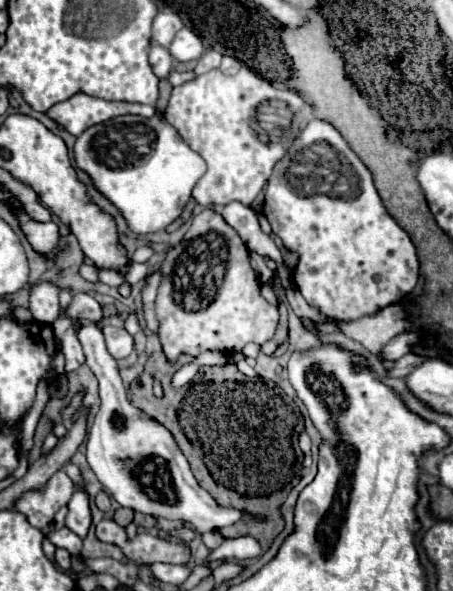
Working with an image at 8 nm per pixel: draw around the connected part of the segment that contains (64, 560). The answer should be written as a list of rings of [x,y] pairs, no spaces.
[[[56,549],[54,562],[58,567],[60,567],[64,571],[71,570],[71,555],[65,549]]]

